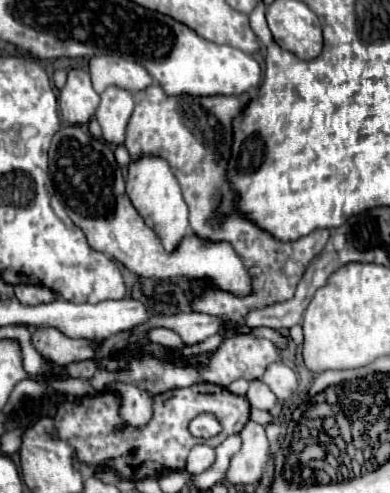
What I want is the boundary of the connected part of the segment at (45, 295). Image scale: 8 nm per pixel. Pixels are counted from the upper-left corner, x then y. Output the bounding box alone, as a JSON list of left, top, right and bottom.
[16,286,58,306]

